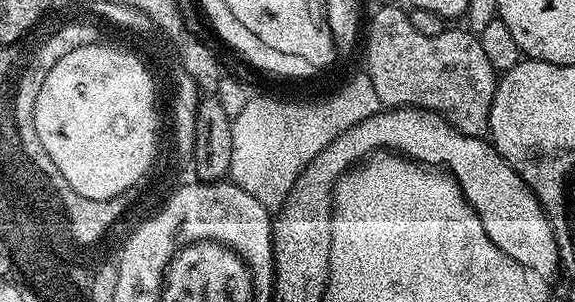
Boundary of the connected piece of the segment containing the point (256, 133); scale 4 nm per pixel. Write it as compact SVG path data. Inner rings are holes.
M359 74L352 80L345 81L332 96L327 96L324 100L315 100L312 104L298 104L295 100L274 100L271 96L252 95L251 99L245 103L241 114L237 114L231 121L230 179L237 186L241 186L241 190L253 194L253 198L257 198L257 202L261 202L261 206L265 206L268 210L278 210L289 198L289 194L293 190L297 178L305 170L305 166L309 166L309 162L313 162L313 158L317 158L317 154L321 154L321 150L325 150L325 146L329 146L329 142L333 142L333 138L345 134L345 130L365 122L365 118L369 118L379 111L381 111L381 105L377 98L377 90L373 90L373 82L366 74Z

